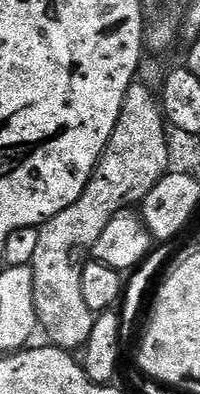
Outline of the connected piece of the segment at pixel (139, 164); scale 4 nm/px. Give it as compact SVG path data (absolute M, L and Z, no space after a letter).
M134 84L126 92L118 124L82 196L78 196L70 208L62 208L58 216L39 227L38 249L31 264L34 308L39 325L48 333L47 341L61 350L76 352L83 348L96 323L92 310L86 308L86 299L82 297L82 268L92 258L98 236L102 236L106 224L114 220L119 210L140 204L168 173L170 130L164 120L164 109L160 106L157 91L151 85L140 85Z

